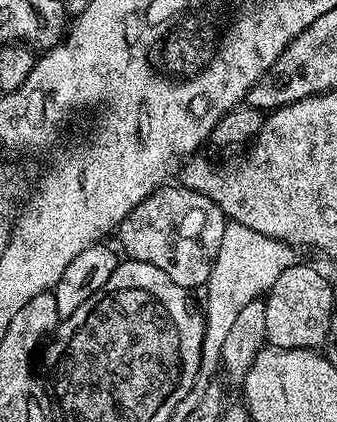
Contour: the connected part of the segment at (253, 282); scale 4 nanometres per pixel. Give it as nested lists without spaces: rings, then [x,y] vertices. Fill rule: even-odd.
[[[228,223],[225,234],[221,238],[221,250],[217,250],[215,265],[211,276],[207,279],[205,293],[207,292],[207,308],[205,304],[205,323],[203,325],[203,346],[199,373],[191,393],[187,396],[191,405],[205,394],[213,383],[211,376],[221,368],[223,355],[221,346],[225,346],[225,337],[229,334],[229,326],[237,318],[237,313],[249,302],[260,299],[271,289],[273,282],[286,268],[297,263],[296,249],[284,240],[274,240],[269,236],[262,236],[257,230],[249,230],[249,226]]]

